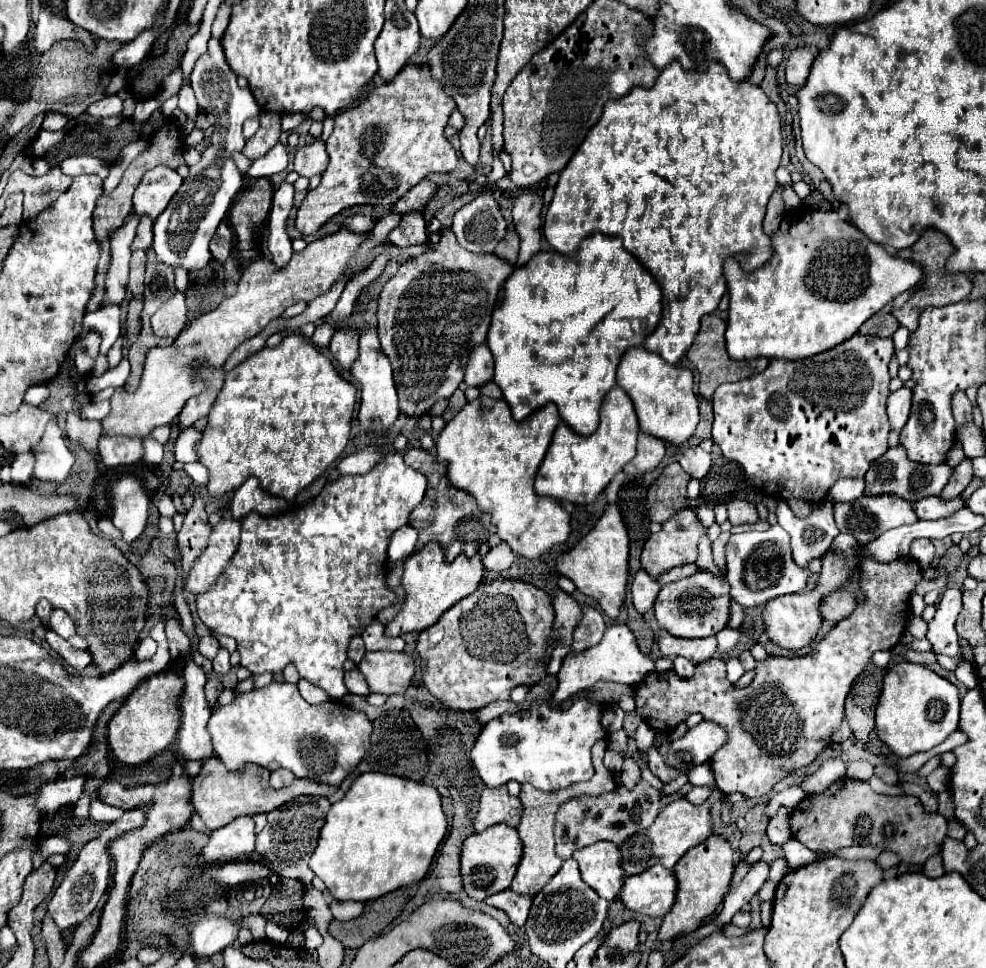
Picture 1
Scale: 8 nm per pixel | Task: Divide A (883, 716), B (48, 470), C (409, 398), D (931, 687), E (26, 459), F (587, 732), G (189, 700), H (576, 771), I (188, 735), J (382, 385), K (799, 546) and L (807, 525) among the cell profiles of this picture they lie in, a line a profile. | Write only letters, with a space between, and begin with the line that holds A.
A D
B
C
E
F H
G I
J
K L

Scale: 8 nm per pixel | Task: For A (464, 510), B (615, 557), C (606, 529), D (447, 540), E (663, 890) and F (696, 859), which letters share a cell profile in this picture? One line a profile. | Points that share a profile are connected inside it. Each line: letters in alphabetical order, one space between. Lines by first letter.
A D
B C
E
F

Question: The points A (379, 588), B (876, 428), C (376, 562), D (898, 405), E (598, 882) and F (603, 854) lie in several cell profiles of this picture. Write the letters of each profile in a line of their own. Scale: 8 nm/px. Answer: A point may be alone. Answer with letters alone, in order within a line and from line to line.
A C
B
D
E F

